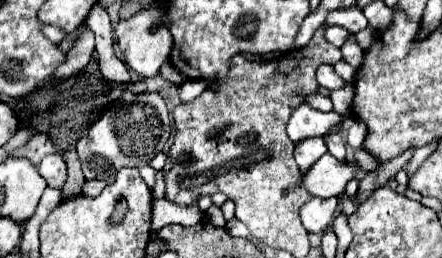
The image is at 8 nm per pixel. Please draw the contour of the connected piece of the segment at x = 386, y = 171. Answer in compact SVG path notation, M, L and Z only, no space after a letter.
M408 148L408 150L404 150L400 156L396 156L396 158L388 160L388 162L384 162L384 164L380 164L376 170L368 172L368 174L360 180L358 202L364 202L376 188L384 186L384 184L386 184L398 170L402 170L402 168L410 162L412 154L414 154L414 148Z

